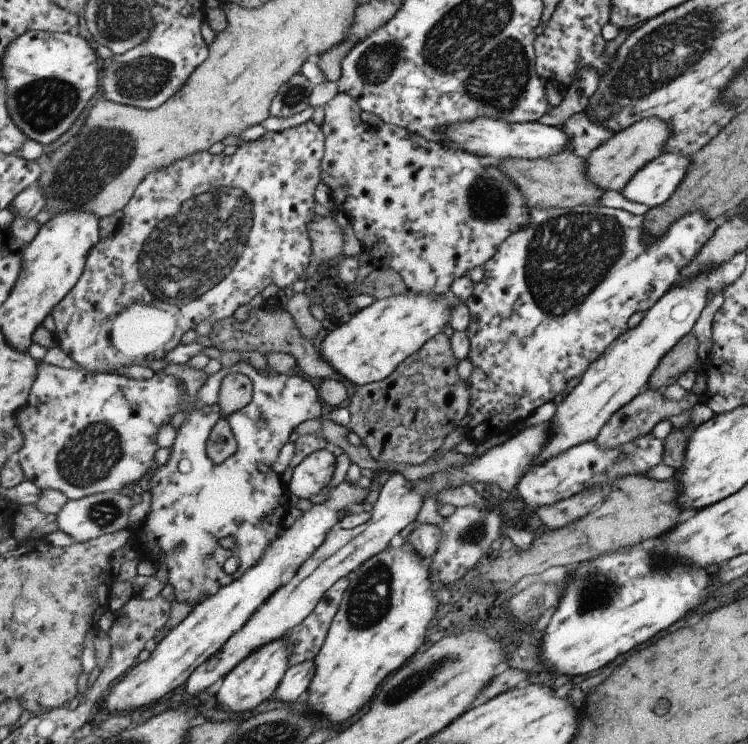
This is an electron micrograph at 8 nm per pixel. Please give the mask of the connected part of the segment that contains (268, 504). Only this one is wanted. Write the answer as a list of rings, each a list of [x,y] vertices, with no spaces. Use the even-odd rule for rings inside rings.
[[[241,360],[230,367],[222,367],[214,375],[207,376],[206,381],[196,392],[196,405],[192,410],[184,413],[184,421],[176,431],[176,438],[171,447],[171,456],[161,466],[156,466],[149,483],[151,494],[150,511],[140,521],[139,528],[133,532],[133,547],[142,560],[149,559],[158,564],[165,564],[169,574],[169,584],[173,586],[175,598],[178,601],[197,606],[204,600],[215,596],[221,588],[230,585],[252,569],[266,554],[271,543],[276,541],[283,530],[283,518],[287,514],[291,503],[291,496],[283,474],[273,470],[259,472],[257,464],[262,462],[273,468],[281,448],[289,442],[291,434],[299,424],[316,418],[323,418],[323,403],[319,390],[304,373],[280,373],[275,369],[262,371],[255,368],[249,361]],[[231,373],[241,373],[249,376],[254,382],[252,401],[241,410],[225,415],[220,408],[220,390],[222,382]],[[210,405],[211,412],[203,414],[202,406]],[[224,417],[233,430],[237,442],[237,450],[230,454],[220,464],[215,464],[211,458],[205,456],[208,439],[213,435],[213,426],[219,418]],[[259,420],[266,422],[265,428],[259,426]],[[231,538],[236,542],[232,549],[223,548],[221,540]],[[237,556],[240,561],[239,569],[232,575],[225,572],[225,562]]]

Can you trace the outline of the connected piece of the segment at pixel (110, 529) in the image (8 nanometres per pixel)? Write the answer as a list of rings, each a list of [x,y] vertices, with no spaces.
[[[121,491],[95,493],[80,499],[69,499],[56,515],[58,530],[68,534],[74,542],[85,543],[119,531],[129,532],[129,510],[133,502]]]

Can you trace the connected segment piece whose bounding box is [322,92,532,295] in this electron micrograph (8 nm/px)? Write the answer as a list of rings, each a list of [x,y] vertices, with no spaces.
[[[339,92],[323,106],[325,117],[322,123],[326,134],[326,156],[322,160],[322,182],[329,188],[330,199],[335,206],[345,214],[353,225],[353,229],[359,242],[361,253],[367,253],[371,263],[387,269],[399,272],[406,285],[417,294],[443,295],[447,294],[450,286],[461,276],[467,276],[468,272],[475,270],[477,266],[483,266],[490,258],[493,258],[499,247],[514,235],[518,230],[525,228],[531,220],[531,207],[526,202],[526,196],[520,188],[502,171],[499,166],[483,166],[481,158],[475,153],[447,146],[439,141],[427,140],[424,136],[409,132],[406,128],[396,127],[385,123],[381,128],[369,127],[361,118],[362,108],[355,97]]]

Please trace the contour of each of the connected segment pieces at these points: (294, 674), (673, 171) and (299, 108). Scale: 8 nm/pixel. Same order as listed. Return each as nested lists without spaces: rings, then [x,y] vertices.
[[[315,659],[298,664],[297,667],[290,667],[279,685],[279,690],[276,692],[277,704],[293,704],[293,702],[297,702],[305,692],[308,692],[315,675]]]
[[[661,152],[625,183],[619,193],[649,209],[659,206],[673,194],[689,165],[690,157]]]
[[[301,73],[293,75],[278,91],[271,104],[271,116],[289,118],[309,108],[309,98],[314,85]]]

